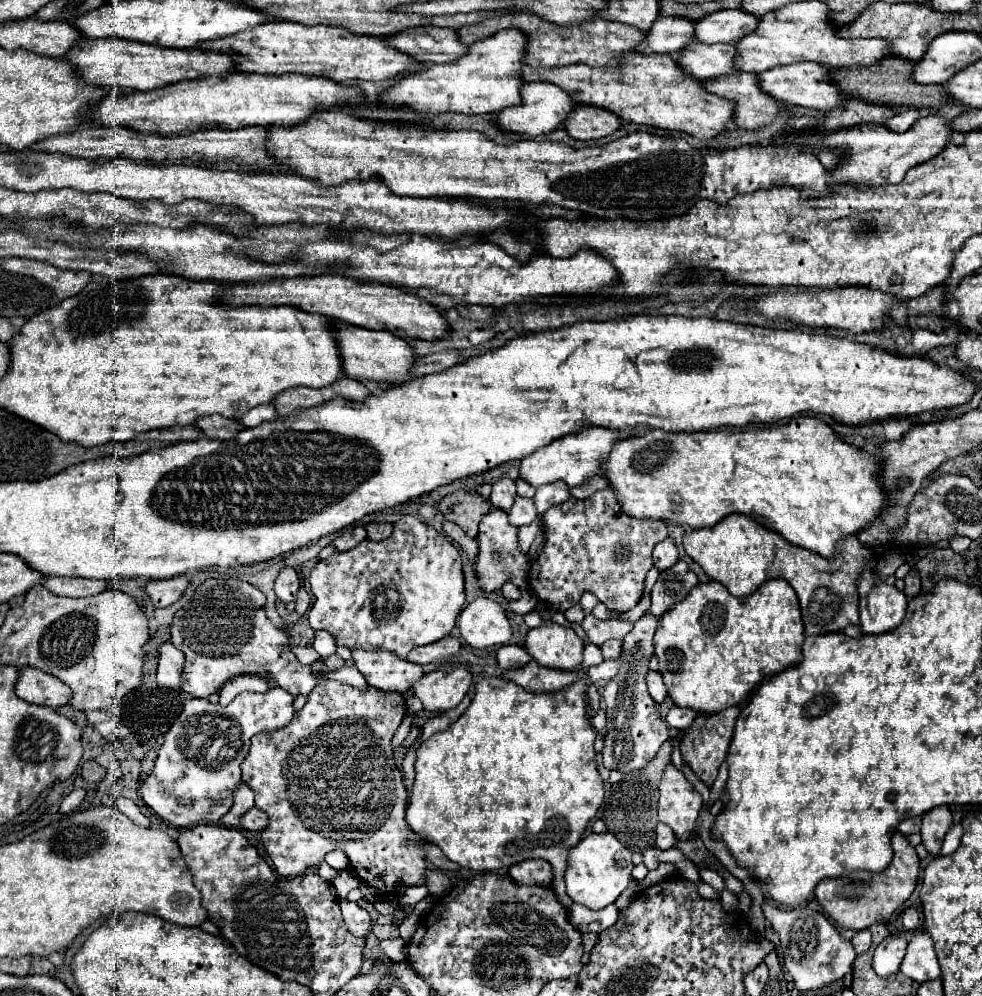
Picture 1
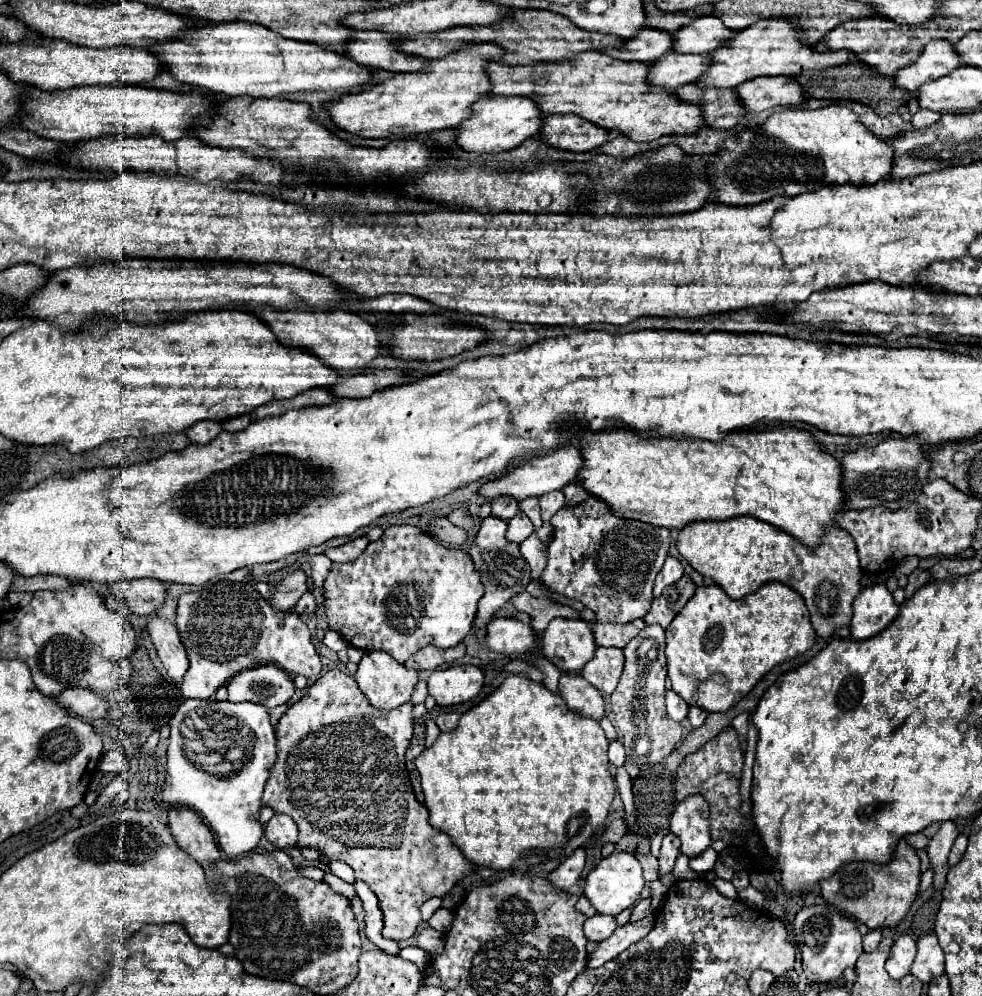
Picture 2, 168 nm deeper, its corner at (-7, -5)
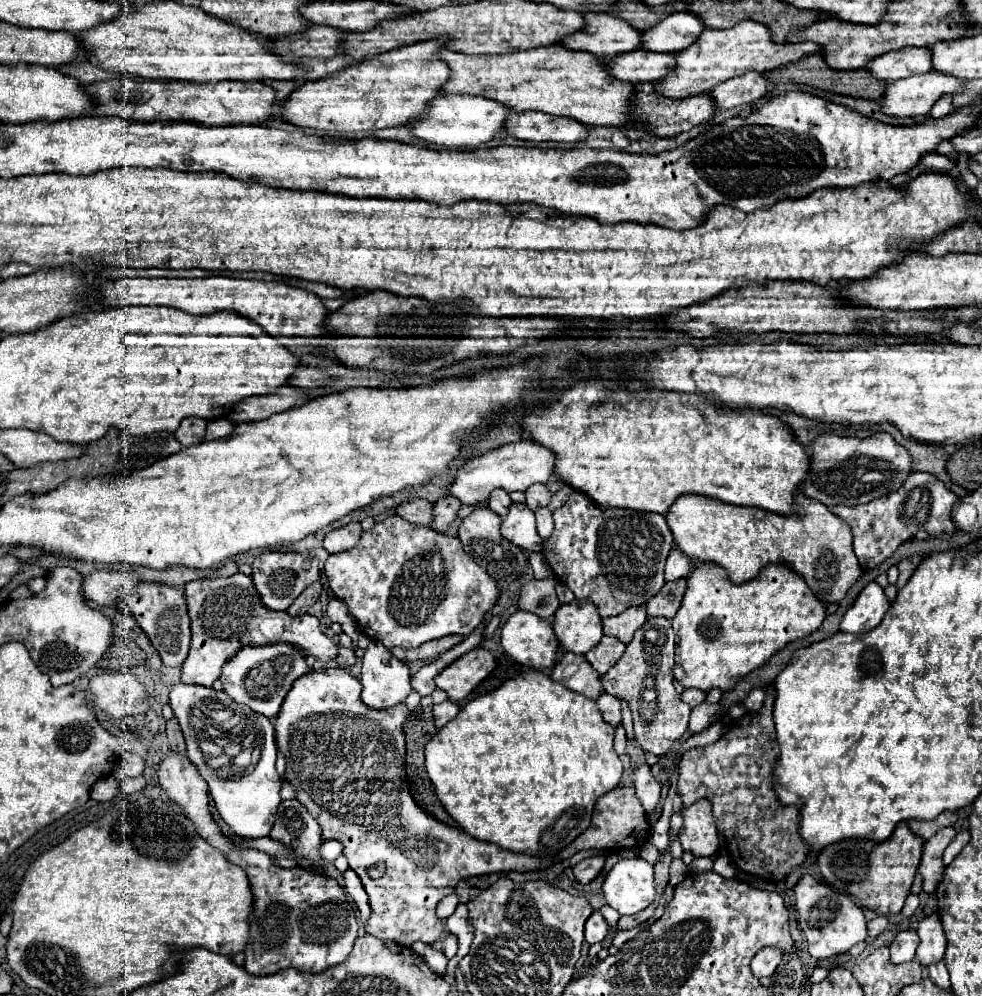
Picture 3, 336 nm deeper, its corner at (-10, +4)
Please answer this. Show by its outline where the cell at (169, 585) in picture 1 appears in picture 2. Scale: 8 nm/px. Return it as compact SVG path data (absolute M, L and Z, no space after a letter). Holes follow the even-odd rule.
M122 580L110 584L110 588L134 614L156 614L168 590L160 580Z

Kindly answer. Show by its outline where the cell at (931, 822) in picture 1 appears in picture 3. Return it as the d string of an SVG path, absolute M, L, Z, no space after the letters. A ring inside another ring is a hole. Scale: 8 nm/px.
M945 827L941 831L937 831L937 835L933 835L929 841L925 841L923 847L923 859L919 865L919 873L923 877L923 891L925 893L933 893L937 883L943 877L945 865L941 861L941 855L945 851L945 847L955 839L955 829L953 827Z

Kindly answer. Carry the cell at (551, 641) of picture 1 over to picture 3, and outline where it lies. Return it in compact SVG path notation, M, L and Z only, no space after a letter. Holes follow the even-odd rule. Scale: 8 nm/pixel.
M575 599L569 605L561 605L553 617L553 629L561 647L577 655L593 649L603 637L599 611L589 599Z

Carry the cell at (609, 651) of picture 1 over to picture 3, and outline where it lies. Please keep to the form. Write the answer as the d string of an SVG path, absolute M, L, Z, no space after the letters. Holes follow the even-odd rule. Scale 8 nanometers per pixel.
M603 635L603 639L589 653L585 653L585 657L591 663L591 667L599 675L603 675L609 667L613 667L613 663L617 663L617 659L623 655L623 651L625 651L625 645L619 639Z

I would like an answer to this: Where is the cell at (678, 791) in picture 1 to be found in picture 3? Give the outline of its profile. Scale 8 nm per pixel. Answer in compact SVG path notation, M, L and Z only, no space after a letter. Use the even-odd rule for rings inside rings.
M701 799L685 807L683 819L685 823L679 831L681 847L695 857L713 857L717 853L717 827L711 815L711 803Z

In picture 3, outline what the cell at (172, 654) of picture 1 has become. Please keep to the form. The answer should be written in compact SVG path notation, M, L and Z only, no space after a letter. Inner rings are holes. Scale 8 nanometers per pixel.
M141 581L137 587L129 589L123 593L115 607L119 607L125 615L135 619L135 623L145 631L149 637L151 645L159 653L163 665L167 667L181 667L185 661L185 655L189 651L189 641L191 641L191 631L189 631L189 615L187 615L187 599L185 591L177 587L169 587L163 583L151 583L151 581Z

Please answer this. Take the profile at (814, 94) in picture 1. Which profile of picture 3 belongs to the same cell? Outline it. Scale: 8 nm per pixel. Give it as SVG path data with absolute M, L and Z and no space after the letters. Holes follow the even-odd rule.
M749 71L747 75L739 75L727 79L725 83L719 83L709 91L709 95L715 107L725 111L761 99L767 93L767 85L769 81L763 75L757 75L757 71Z

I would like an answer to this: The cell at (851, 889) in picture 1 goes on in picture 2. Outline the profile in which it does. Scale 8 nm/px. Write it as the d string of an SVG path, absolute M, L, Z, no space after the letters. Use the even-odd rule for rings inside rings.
M902 838L896 846L894 858L886 866L856 862L842 866L832 878L820 882L826 904L838 908L842 914L864 922L870 930L896 926L910 910L920 888L920 858L916 850Z

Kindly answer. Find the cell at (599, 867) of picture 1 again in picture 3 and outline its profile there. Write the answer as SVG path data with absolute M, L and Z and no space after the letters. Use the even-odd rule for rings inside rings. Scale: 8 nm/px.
M621 859L603 881L607 905L619 915L635 915L657 899L655 869L645 859Z

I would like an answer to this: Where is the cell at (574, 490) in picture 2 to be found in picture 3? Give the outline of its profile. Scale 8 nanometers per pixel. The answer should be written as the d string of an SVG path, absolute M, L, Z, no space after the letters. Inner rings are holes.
M551 479L549 481L549 491L551 491L551 501L549 501L549 509L553 511L553 509L557 509L557 507L561 507L567 499L569 499L569 495L571 495L571 487L569 485L565 485L563 481L559 481L559 479Z

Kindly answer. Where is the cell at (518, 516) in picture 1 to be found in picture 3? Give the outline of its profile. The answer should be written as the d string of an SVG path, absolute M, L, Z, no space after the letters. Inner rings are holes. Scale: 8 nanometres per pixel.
M513 503L501 523L501 535L525 551L539 551L543 539L535 527L535 515L523 503Z

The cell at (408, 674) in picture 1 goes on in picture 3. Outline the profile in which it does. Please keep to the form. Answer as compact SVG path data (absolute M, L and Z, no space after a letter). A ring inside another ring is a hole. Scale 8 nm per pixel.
M371 641L365 649L361 677L361 701L377 711L391 709L411 693L409 667L395 659L383 643Z

